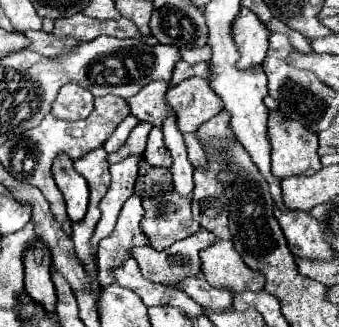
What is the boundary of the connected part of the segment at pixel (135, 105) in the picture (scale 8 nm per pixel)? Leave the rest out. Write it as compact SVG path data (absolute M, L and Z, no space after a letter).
M162 80L150 82L136 96L126 98L126 104L130 106L130 114L136 116L138 120L146 120L156 128L160 128L162 120L170 114L164 94L166 94L166 82Z

